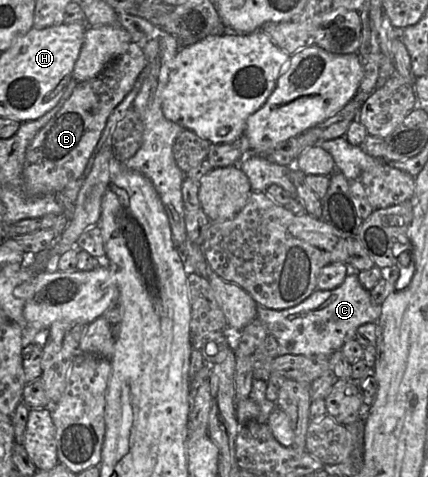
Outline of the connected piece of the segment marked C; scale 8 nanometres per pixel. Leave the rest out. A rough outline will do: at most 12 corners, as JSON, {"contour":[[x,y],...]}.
{"contour":[[354,271],[298,305],[257,307],[279,355],[324,355],[377,323]]}

